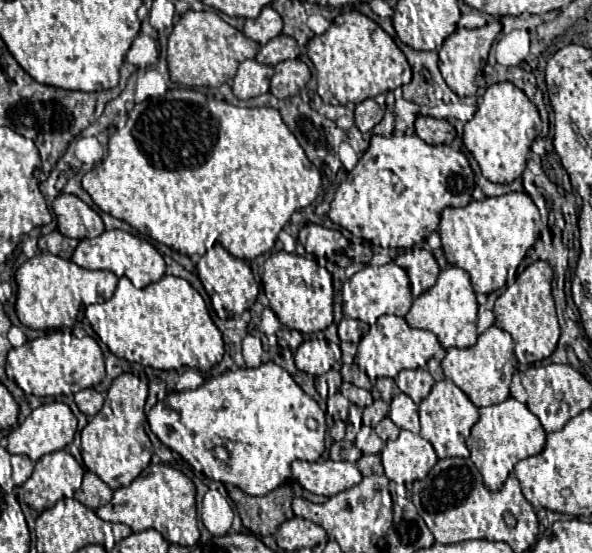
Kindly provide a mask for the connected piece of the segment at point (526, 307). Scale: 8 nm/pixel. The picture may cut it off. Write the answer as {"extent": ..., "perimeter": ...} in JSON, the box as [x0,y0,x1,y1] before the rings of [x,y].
{"extent":[494,262,560,364],"perimeter":[[[534,262],[530,264],[512,286],[506,288],[506,292],[496,300],[494,306],[496,314],[496,326],[506,330],[516,348],[516,359],[520,364],[534,364],[544,358],[548,358],[560,337],[560,327],[556,314],[555,302],[552,300],[552,268],[548,262]]]}

